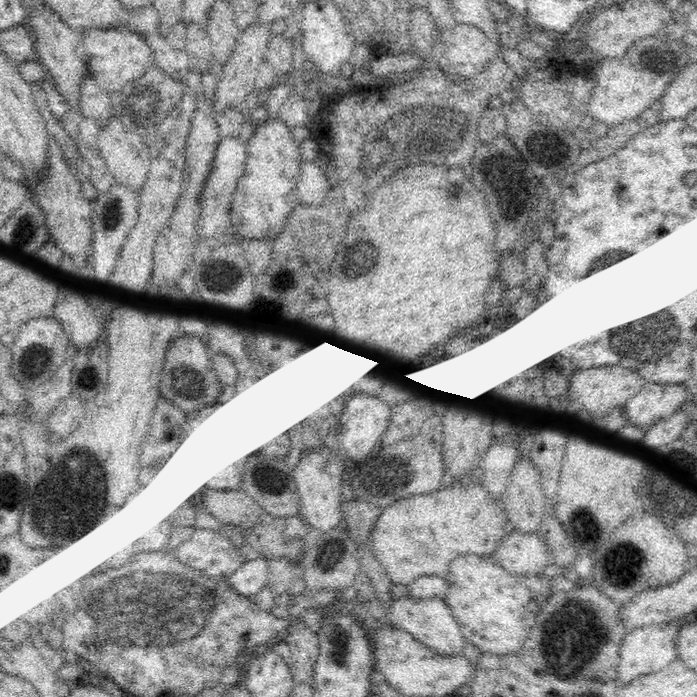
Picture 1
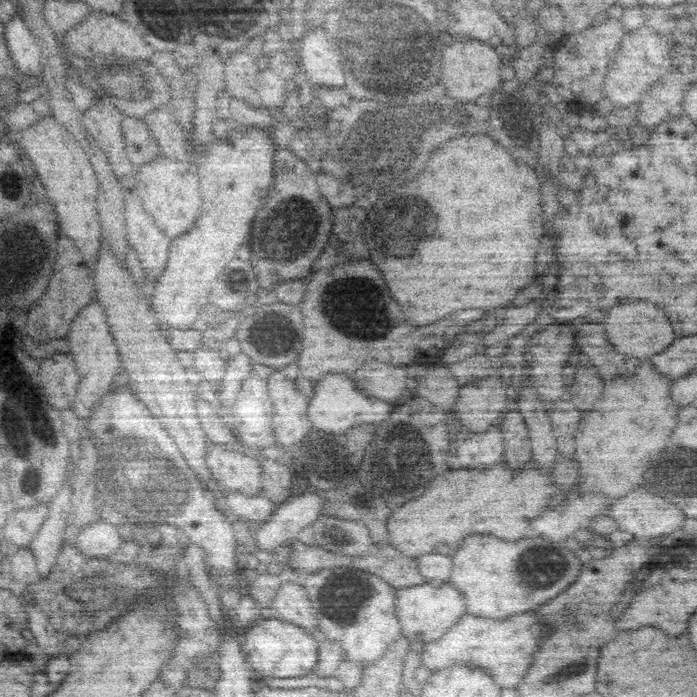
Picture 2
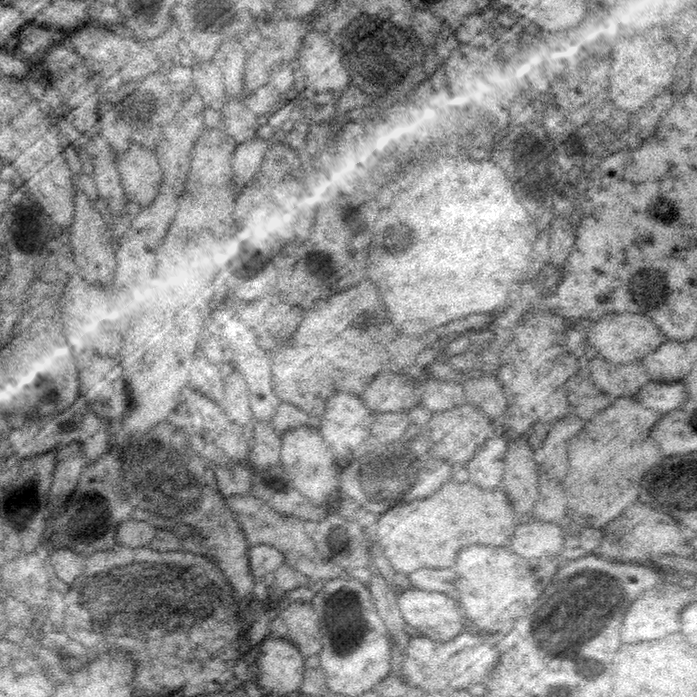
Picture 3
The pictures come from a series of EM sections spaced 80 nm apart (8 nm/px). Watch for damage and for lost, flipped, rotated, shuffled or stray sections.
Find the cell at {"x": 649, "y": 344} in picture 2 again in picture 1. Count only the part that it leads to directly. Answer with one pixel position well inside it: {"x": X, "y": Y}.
{"x": 605, "y": 390}

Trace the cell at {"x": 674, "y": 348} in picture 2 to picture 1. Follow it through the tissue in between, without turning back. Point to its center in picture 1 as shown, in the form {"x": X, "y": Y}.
{"x": 652, "y": 403}

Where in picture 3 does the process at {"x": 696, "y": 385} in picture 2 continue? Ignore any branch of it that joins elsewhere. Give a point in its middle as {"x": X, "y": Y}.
{"x": 659, "y": 396}

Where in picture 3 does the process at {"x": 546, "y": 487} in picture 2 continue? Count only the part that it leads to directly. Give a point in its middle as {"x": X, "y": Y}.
{"x": 430, "y": 532}

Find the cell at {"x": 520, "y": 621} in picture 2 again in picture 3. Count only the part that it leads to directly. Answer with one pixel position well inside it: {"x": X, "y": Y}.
{"x": 469, "y": 659}

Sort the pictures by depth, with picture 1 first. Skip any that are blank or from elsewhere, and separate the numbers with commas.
1, 3, 2

